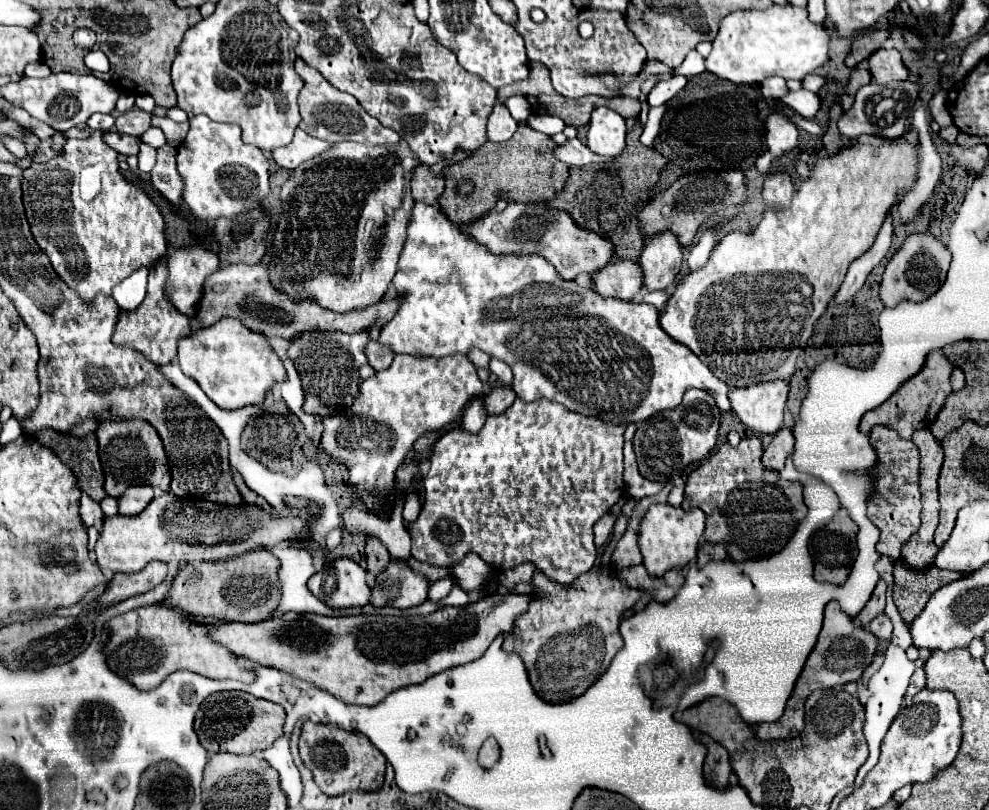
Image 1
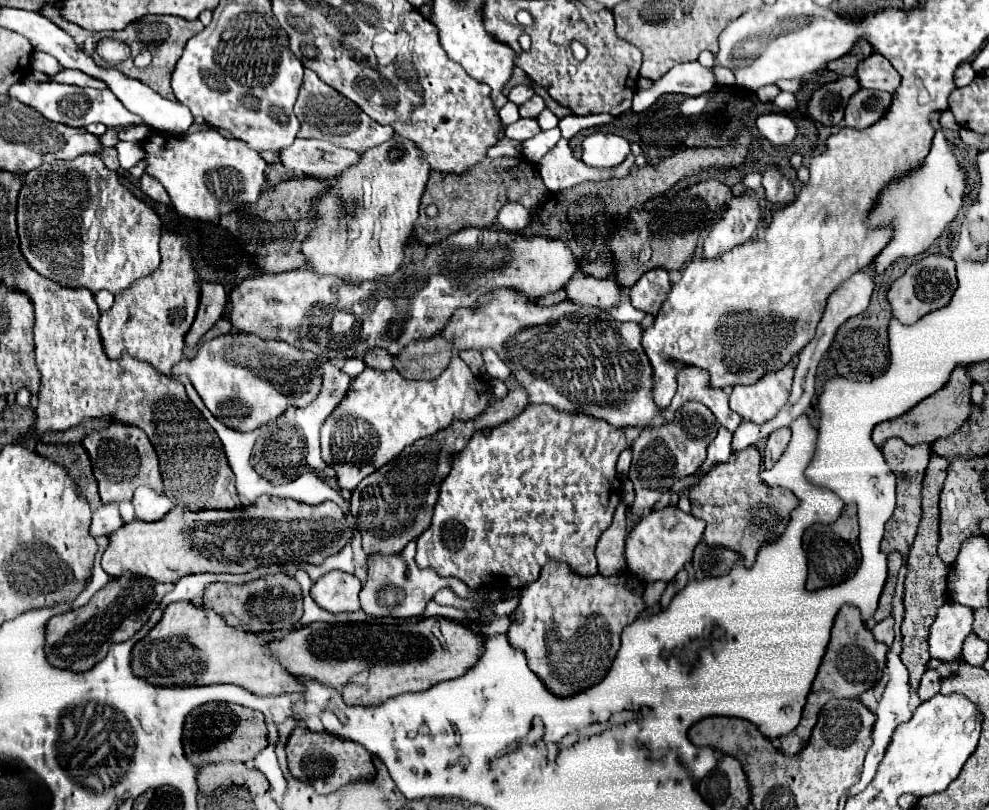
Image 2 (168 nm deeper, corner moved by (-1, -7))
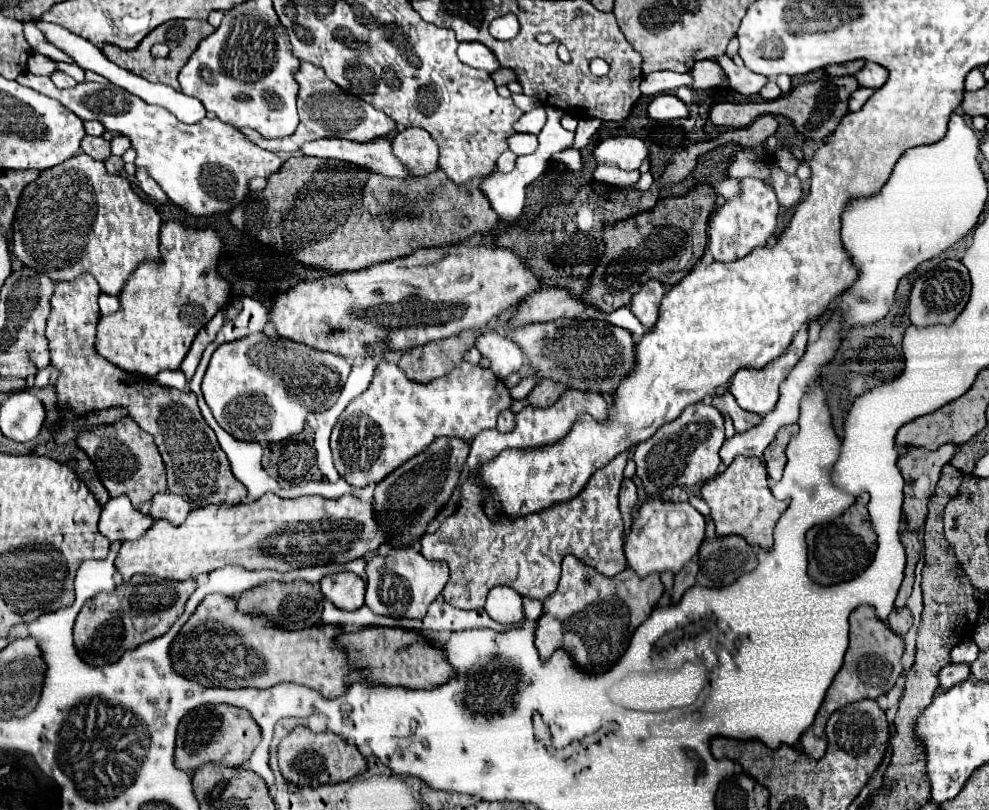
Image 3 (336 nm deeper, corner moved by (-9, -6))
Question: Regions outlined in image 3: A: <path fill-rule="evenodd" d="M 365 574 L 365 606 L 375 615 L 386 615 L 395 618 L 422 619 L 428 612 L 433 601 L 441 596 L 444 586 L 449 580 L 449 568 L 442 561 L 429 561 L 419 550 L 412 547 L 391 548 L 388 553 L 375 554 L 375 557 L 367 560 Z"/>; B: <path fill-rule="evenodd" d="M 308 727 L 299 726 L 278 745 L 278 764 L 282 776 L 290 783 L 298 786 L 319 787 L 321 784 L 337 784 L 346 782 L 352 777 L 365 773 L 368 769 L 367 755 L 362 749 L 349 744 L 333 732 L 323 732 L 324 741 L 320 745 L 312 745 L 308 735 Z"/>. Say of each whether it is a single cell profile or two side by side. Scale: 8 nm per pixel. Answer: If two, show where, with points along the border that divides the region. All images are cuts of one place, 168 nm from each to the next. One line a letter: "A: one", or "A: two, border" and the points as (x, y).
A: one
B: one

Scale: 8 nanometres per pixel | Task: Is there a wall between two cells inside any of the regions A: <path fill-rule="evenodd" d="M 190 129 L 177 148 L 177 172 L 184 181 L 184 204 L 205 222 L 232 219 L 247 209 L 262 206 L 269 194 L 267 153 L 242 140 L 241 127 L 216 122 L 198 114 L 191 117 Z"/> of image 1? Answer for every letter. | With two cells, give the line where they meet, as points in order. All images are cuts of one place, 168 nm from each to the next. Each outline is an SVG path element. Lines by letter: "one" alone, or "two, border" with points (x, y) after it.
A: one

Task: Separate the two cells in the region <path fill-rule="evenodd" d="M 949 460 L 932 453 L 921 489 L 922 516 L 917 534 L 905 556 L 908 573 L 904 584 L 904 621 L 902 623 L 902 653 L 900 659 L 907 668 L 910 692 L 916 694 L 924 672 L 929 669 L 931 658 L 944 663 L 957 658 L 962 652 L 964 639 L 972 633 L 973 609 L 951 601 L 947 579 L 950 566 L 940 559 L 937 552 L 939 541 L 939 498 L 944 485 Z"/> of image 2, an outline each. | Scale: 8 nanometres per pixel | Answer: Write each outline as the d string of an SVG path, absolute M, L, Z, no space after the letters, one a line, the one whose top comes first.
M932 453L921 489L921 520L912 547L908 555L905 556L908 564L908 573L903 582L905 589L903 598L905 614L901 630L902 653L900 653L900 659L902 659L902 663L907 668L910 692L912 694L917 693L922 676L929 669L927 665L931 657L927 641L930 636L930 628L934 620L936 620L939 608L951 601L947 585L950 566L940 559L940 555L937 552L939 541L939 498L947 476L948 465L949 460L937 456L936 453Z
M948 601L939 608L930 628L928 647L931 658L944 663L957 658L962 652L964 639L972 633L973 609Z

